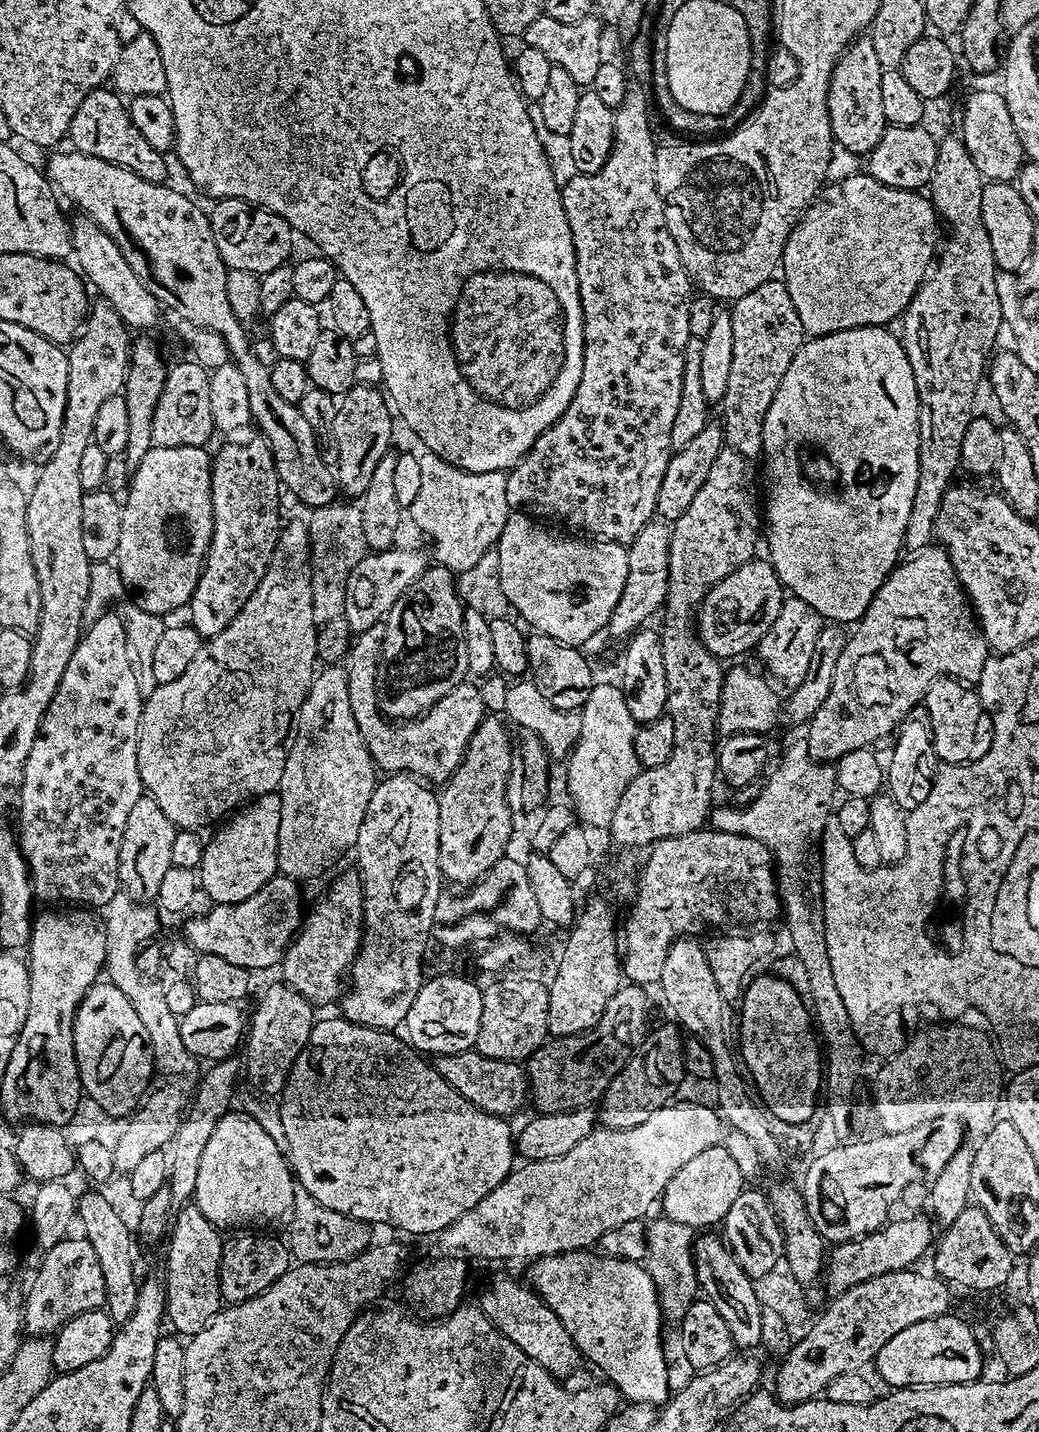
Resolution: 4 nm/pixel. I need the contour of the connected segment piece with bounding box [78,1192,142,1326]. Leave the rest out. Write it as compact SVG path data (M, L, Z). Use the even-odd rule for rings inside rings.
M92 1192L89 1196L79 1197L78 1209L86 1224L86 1244L92 1247L91 1255L102 1266L102 1278L106 1282L106 1311L117 1325L124 1325L134 1314L138 1305L141 1281L135 1276L135 1266L141 1263L141 1245L133 1229L116 1213L116 1208L104 1196Z

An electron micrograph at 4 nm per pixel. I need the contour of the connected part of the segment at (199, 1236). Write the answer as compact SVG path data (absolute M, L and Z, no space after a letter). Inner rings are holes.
M188 1206L180 1210L176 1217L170 1243L172 1242L172 1278L170 1277L170 1322L181 1332L184 1338L191 1338L208 1329L209 1324L220 1315L222 1311L222 1297L220 1295L220 1263L224 1257L225 1241L220 1240L221 1229L213 1227L202 1210Z

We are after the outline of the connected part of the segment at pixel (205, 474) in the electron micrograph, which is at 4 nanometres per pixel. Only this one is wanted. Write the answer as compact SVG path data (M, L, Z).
M153 446L138 470L132 473L132 482L128 485L128 497L122 501L122 538L118 538L118 550L114 560L118 565L118 576L124 579L126 587L132 591L131 599L136 607L143 612L149 612L161 618L167 617L167 612L176 612L179 608L187 609L192 603L192 596L200 582L200 575L204 571L204 561L208 558L212 531L214 530L214 514L212 513L212 461L213 457L208 456L207 447L188 446L186 448L158 448Z

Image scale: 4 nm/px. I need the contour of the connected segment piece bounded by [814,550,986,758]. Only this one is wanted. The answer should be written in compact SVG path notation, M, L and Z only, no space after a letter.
M920 550L917 556L905 555L899 562L896 563L895 570L890 574L890 578L886 578L886 582L882 586L882 590L874 598L874 602L870 606L870 610L859 621L860 629L856 632L856 637L852 640L852 645L849 648L845 647L842 652L842 659L840 661L840 669L838 670L838 676L834 678L834 698L830 698L830 706L826 706L826 714L822 714L822 722L818 726L814 737L814 747L821 756L825 758L839 758L841 756L854 756L861 750L869 747L867 742L862 742L862 738L866 734L874 734L872 728L870 728L870 714L864 712L866 708L870 710L874 704L886 704L890 706L892 710L892 716L894 716L894 734L899 733L907 724L908 719L914 715L917 711L916 708L925 703L928 698L928 692L932 689L932 683L936 680L936 677L941 675L945 670L951 670L953 673L959 674L964 678L972 678L979 673L982 665L984 665L984 657L986 655L986 647L984 648L984 636L986 637L985 629L982 627L981 621L978 619L977 613L974 611L974 605L970 597L968 597L968 591L966 586L962 582L960 572L956 569L955 561L948 555L943 556L940 552L924 552L928 550Z

